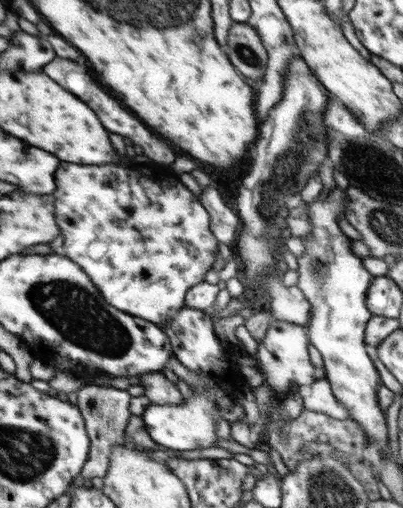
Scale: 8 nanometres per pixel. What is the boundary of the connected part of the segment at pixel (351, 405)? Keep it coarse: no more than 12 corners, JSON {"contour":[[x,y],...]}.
{"contour":[[306,203],[296,286],[324,379],[379,453],[387,445],[362,332],[372,275],[336,216]]}

